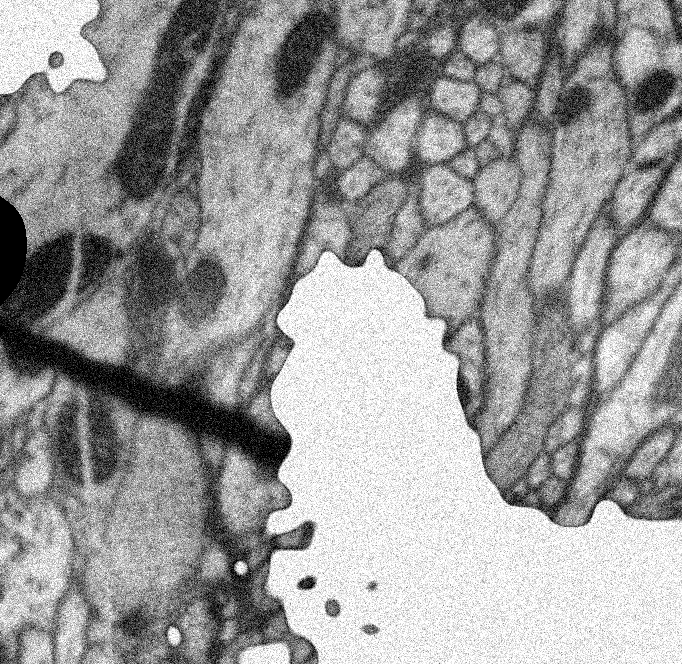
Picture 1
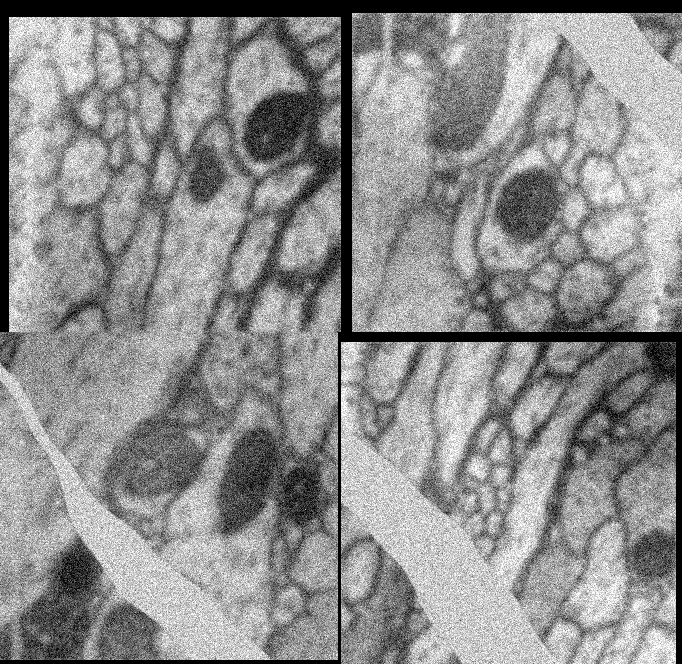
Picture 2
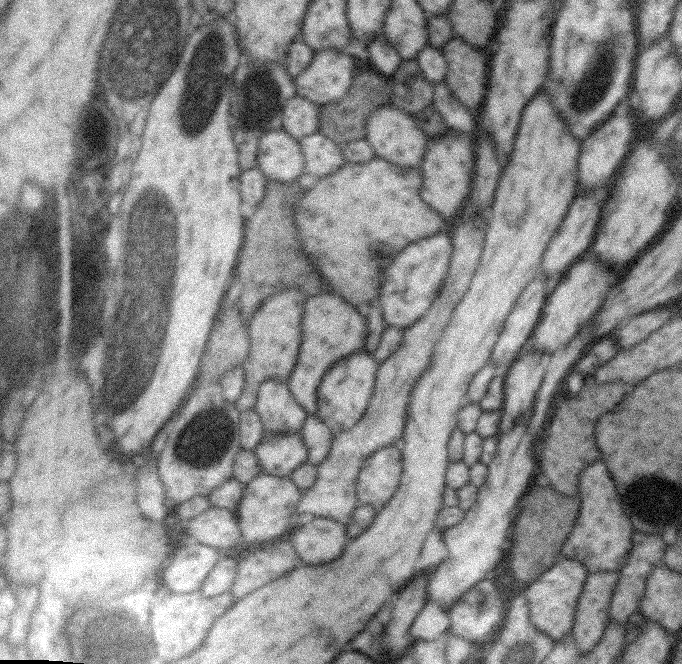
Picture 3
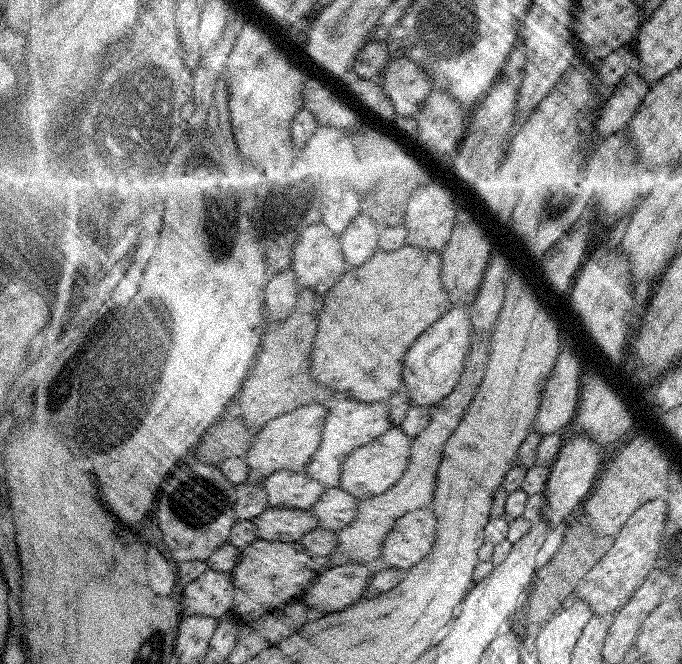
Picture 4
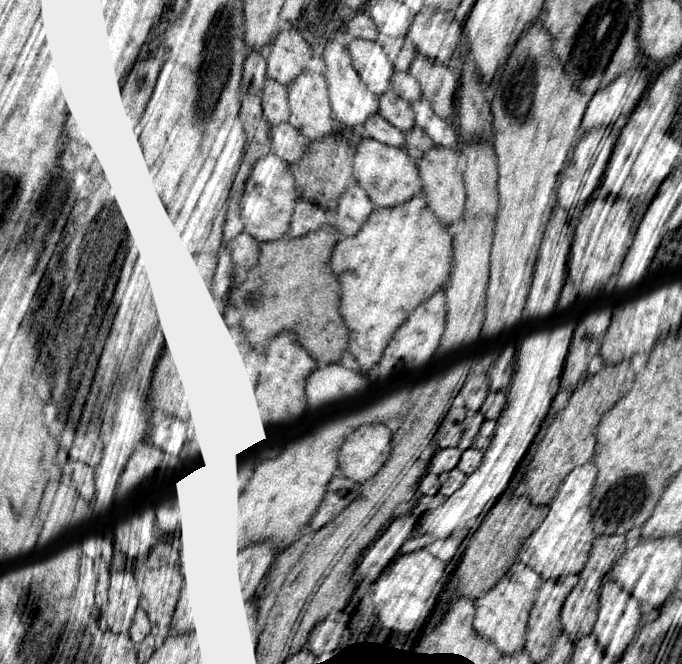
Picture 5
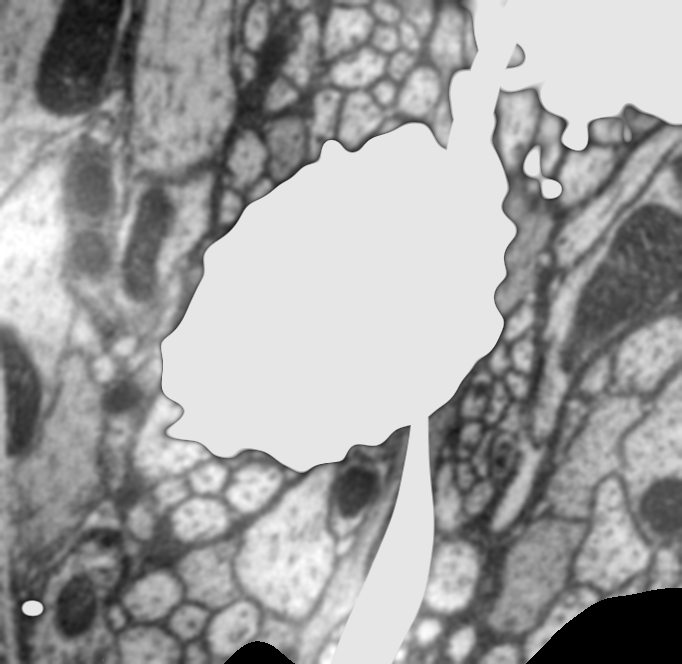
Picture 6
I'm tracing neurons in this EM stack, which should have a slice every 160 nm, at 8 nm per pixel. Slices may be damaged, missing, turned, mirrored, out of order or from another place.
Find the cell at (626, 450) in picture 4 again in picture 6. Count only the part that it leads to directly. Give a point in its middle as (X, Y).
(597, 455)

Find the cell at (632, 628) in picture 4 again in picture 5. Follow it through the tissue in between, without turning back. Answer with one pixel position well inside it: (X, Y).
(581, 610)

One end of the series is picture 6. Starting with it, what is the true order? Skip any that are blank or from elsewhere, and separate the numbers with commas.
6, 1, 5, 2, 3, 4

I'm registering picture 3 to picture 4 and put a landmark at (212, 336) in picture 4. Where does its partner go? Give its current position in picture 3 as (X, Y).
(197, 240)

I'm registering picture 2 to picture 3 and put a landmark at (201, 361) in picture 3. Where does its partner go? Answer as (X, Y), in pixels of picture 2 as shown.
(527, 136)

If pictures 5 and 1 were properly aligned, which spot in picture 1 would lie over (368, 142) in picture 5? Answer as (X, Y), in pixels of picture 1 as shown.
(435, 170)

